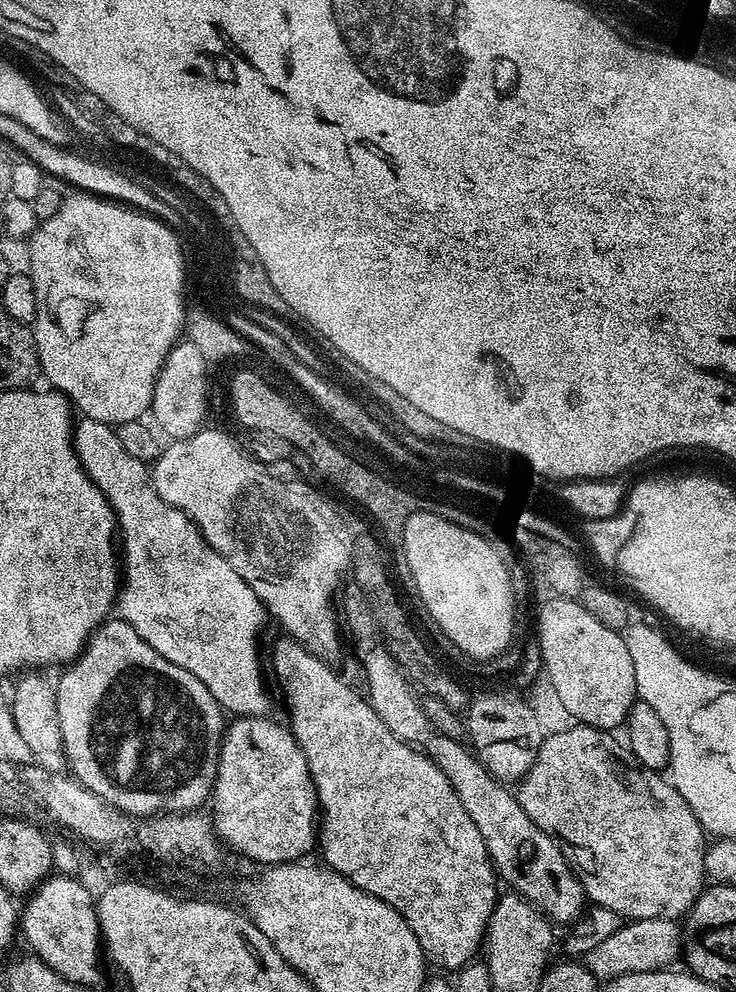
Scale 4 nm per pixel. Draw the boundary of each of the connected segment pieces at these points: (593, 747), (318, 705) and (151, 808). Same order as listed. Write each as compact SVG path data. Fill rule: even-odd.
M576 722L568 730L562 730L561 733L545 735L536 755L536 761L530 766L528 773L518 782L518 787L515 789L516 797L522 806L522 810L526 810L526 814L530 814L534 826L538 826L538 830L546 833L562 850L562 854L568 859L568 864L573 872L580 878L580 884L584 888L584 896L593 905L601 904L602 907L616 911L619 916L628 922L645 920L646 918L676 920L687 913L693 902L700 897L701 892L706 887L704 871L706 833L704 827L698 822L698 818L694 818L690 806L682 798L682 794L678 794L678 790L672 785L671 779L664 777L663 780L663 775L660 772L651 772L648 768L633 766L626 759L625 745L621 741L619 744L612 736L615 735L611 731L602 728L592 728L588 724L579 722Z
M283 638L272 648L272 672L276 675L276 680L280 683L280 692L284 695L284 704L288 707L288 712L292 715L290 727L302 754L306 758L306 766L310 770L310 778L316 787L316 803L322 813L322 819L318 824L318 852L324 855L323 863L331 868L333 872L342 874L356 888L361 888L366 894L374 894L382 902L386 902L414 930L418 938L418 946L422 946L425 957L432 960L440 968L452 968L459 970L466 964L473 963L476 951L480 952L485 943L485 935L488 931L491 912L496 906L498 891L498 873L492 867L492 860L486 850L486 842L482 842L482 834L478 834L478 826L470 819L470 814L466 814L462 802L458 802L458 794L454 794L454 786L450 786L450 778L438 770L438 766L419 747L407 744L378 714L372 709L363 695L360 696L335 672L333 665L327 660L319 660L310 650L306 650L298 641L291 638Z
M109 618L88 637L84 651L63 669L60 680L55 681L58 718L61 720L62 742L65 744L65 758L71 775L79 780L94 794L98 794L107 804L113 804L119 812L133 818L147 818L169 812L190 812L201 807L200 803L207 801L212 795L212 787L216 781L218 758L220 757L220 742L226 727L226 713L220 704L206 690L206 686L190 670L182 670L182 666L174 666L154 646L150 646L140 637L138 630L130 626L127 620Z

